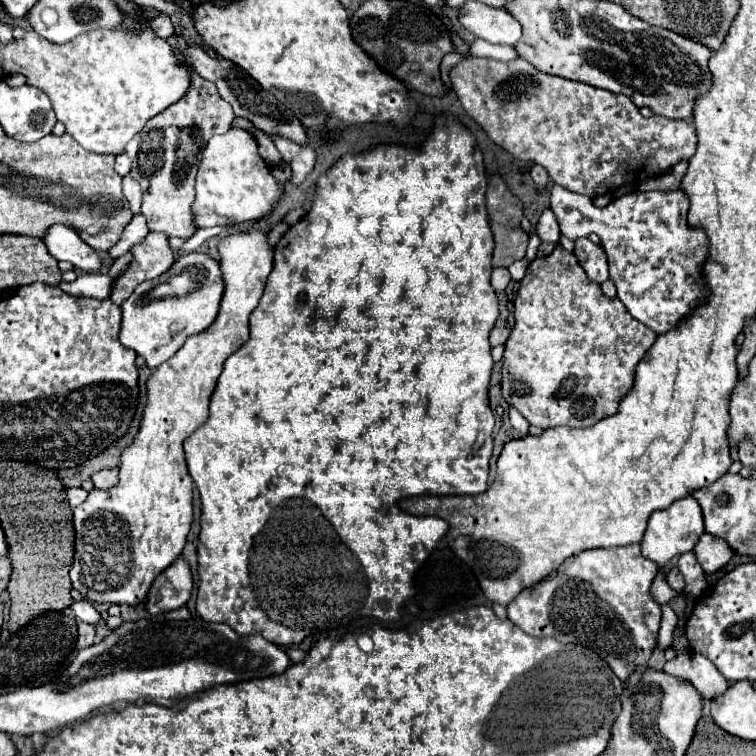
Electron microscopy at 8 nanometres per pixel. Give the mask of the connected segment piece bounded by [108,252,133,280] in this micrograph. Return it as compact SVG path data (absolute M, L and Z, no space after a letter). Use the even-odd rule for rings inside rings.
M130 252L119 257L110 267L108 275L114 280L125 270L132 260L133 257Z

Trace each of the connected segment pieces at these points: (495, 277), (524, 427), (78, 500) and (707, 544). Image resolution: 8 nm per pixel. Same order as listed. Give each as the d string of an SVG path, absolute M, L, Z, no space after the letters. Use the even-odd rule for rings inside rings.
M494 268L491 274L491 285L497 294L503 293L511 281L511 276L507 268Z
M508 406L508 416L510 416L510 422L512 422L512 426L514 426L516 430L520 430L522 434L528 434L528 426L530 426L530 424L528 424L512 406Z
M66 488L66 496L68 496L70 506L74 508L74 506L78 506L78 504L82 504L82 502L86 500L88 492L86 492L86 490L82 490L82 488Z
M702 534L694 546L694 554L696 554L702 570L710 574L710 572L716 572L722 566L726 566L734 552L728 548L728 544L722 538Z

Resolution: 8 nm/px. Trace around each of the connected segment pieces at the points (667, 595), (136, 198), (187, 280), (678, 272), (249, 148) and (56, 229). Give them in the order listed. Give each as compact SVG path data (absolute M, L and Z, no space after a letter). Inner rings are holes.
M658 572L650 588L652 588L652 598L654 598L660 606L664 606L664 604L670 602L674 596L681 594L679 592L674 592L674 590L668 586L668 582L664 579L664 574L662 572Z
M130 174L122 178L122 192L124 192L126 200L130 202L130 210L138 214L140 204L142 204L142 190L140 190L140 184Z
M190 252L180 256L160 278L140 284L132 296L122 304L122 330L120 342L146 360L146 366L154 370L168 358L172 358L188 336L204 332L218 316L220 300L224 294L224 280L220 272L220 262L210 254ZM182 274L182 296L172 292L170 282Z
M554 186L550 210L564 238L578 240L592 232L600 236L610 262L610 280L616 284L620 302L656 334L672 330L684 318L684 312L688 314L708 296L700 270L708 256L708 238L702 230L688 228L688 198L682 190L630 192L614 198L608 208L596 208L588 196Z
M230 128L226 134L208 140L196 174L196 200L192 206L198 228L266 218L278 206L282 196L284 184L272 176L272 168L258 154L258 144L250 132Z
M54 224L44 236L44 244L56 260L66 260L74 264L74 268L80 268L82 272L96 272L102 266L100 254L94 248L90 248L78 236L76 230L64 224Z

